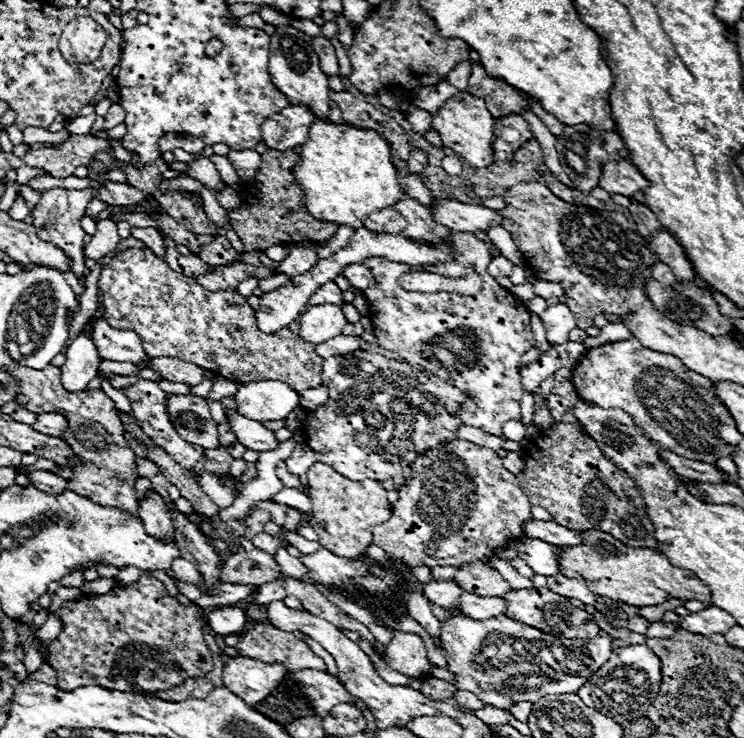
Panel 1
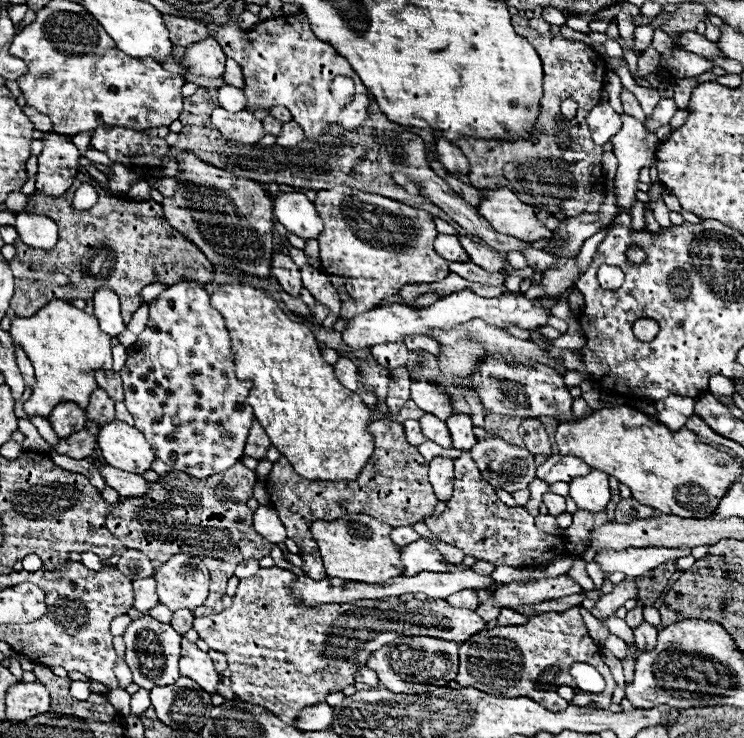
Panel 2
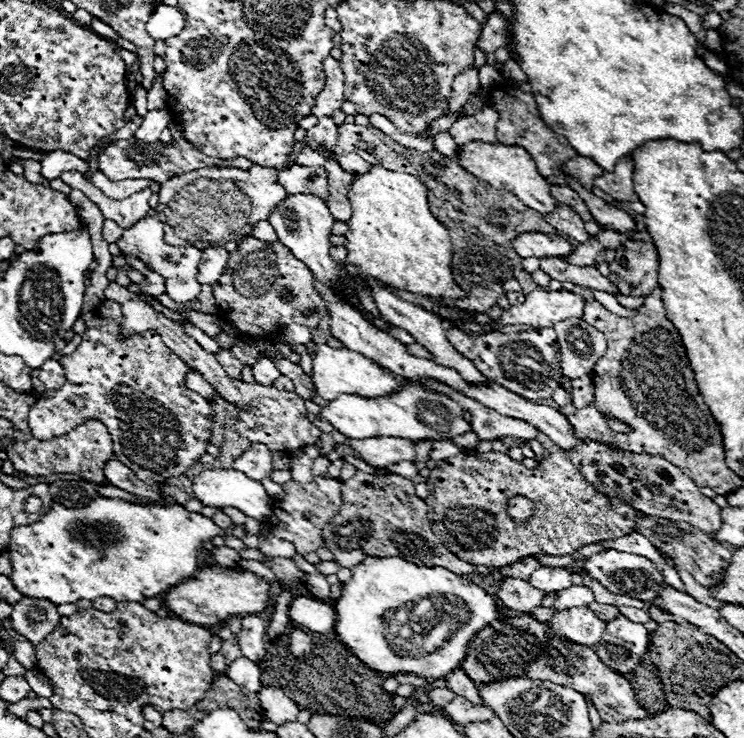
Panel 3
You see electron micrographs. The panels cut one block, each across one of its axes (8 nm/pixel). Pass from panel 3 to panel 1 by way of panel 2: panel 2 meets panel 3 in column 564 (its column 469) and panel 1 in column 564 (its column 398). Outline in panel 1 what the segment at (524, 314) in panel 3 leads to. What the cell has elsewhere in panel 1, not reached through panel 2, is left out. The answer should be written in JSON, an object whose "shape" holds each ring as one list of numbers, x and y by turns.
{"shape":[[566,304,548,306,540,314,540,320,542,320,544,328,546,328,546,334,548,334,548,342,550,344,564,344,564,342,568,342,570,330,576,328,574,314,568,310]]}

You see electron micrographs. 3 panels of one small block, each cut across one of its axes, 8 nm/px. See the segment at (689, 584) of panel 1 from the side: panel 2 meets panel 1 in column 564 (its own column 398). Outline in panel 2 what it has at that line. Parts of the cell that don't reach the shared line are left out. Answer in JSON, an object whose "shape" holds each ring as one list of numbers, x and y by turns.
{"shape":[[352,514,334,522,318,520,310,526,310,532,318,542,328,576,378,584,404,574,404,566,400,560,400,546,396,546,390,540,390,532,392,532,390,524,368,518,364,514]]}

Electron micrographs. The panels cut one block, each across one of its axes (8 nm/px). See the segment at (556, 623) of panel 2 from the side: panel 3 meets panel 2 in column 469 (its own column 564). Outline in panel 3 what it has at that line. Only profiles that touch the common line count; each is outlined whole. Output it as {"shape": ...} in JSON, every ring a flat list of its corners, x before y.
{"shape":[[552,636,546,646,546,652,540,656,540,660,536,660,528,666,528,678,546,680,552,684,564,684,564,686,576,688,582,694,590,694,602,720,608,720,608,722,624,722,630,718,648,716,648,712,644,708,640,708,628,678,624,678,624,676,612,672,608,666,604,666,592,648,582,646,582,644,572,644,560,636]]}

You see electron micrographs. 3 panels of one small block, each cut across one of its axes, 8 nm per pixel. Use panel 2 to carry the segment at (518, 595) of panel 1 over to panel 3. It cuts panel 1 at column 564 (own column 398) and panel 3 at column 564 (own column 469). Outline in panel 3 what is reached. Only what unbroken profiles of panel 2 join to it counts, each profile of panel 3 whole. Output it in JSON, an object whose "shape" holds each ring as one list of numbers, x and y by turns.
{"shape":[[568,608,558,610,552,620,550,628,554,634,564,636,564,640,572,640,574,644,594,646,606,630,606,622,602,622,590,608]]}

